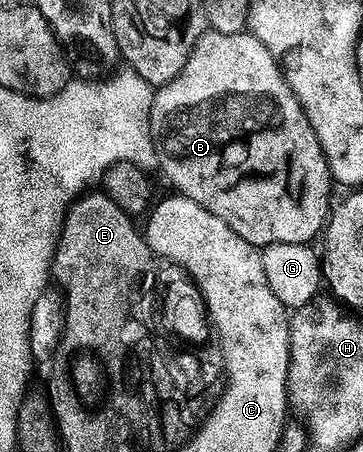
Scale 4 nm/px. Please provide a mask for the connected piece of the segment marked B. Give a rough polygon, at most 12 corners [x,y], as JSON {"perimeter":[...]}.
{"perimeter":[[209,28],[155,87],[175,193],[263,248],[330,217],[276,57]]}

